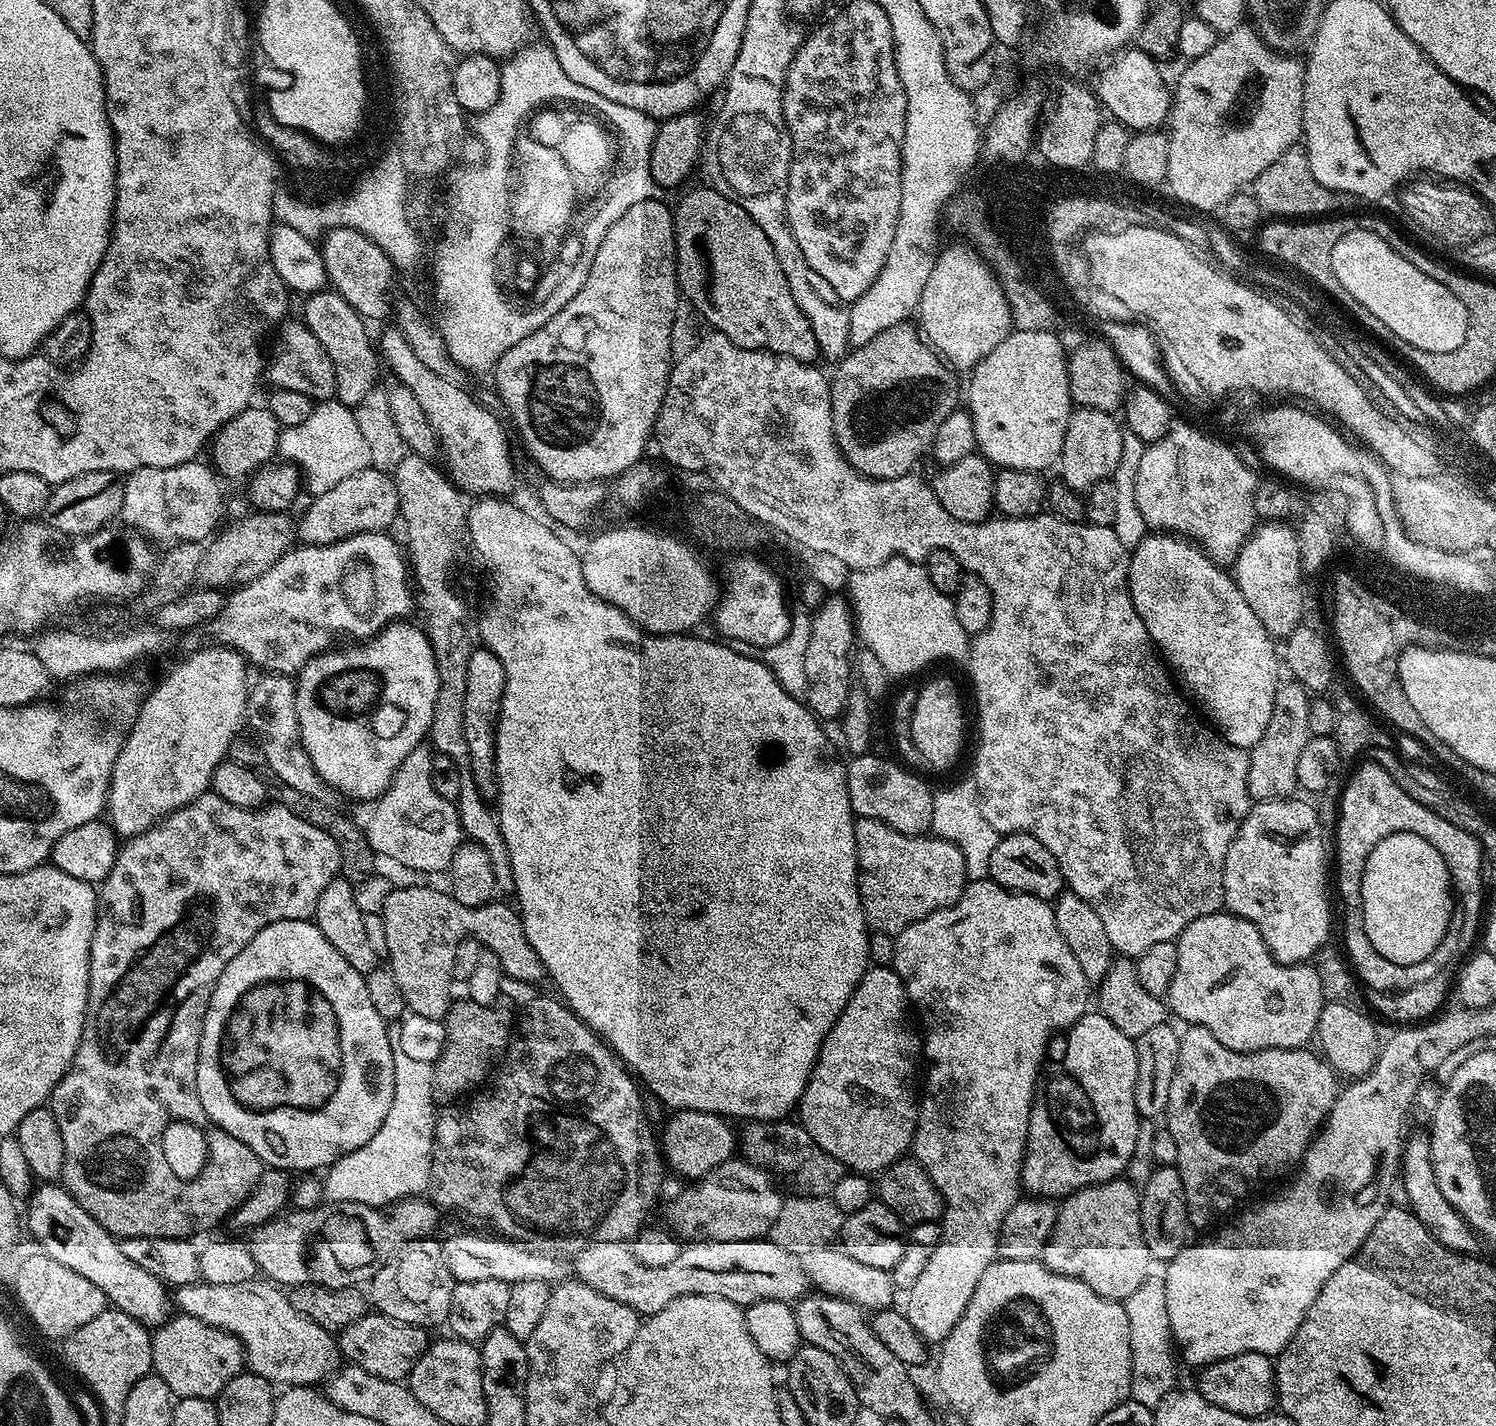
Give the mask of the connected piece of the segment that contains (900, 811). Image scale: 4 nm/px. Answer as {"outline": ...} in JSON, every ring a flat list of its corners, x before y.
{"outline":[[856,754,849,759,846,764,848,774,848,797,853,813,857,817,865,816,874,818,894,830,898,830,907,836,922,836,931,829,934,818,934,802,932,801,933,789,928,789,928,784,920,776,915,776,912,772,907,772,907,767,895,764,892,760,883,760,880,756,873,754]]}

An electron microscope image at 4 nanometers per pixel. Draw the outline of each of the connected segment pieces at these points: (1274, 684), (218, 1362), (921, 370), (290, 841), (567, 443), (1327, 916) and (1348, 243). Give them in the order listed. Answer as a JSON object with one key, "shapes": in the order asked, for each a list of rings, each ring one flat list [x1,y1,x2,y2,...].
{"shapes":[[[1148,534,1131,549,1128,593,1153,645,1174,672,1176,667,1175,675,1180,675,1188,683,1189,690,1212,715,1211,723,1220,735,1235,748,1251,750,1262,734,1266,734,1266,726,1276,709,1282,664,1278,659,1277,646,1272,645,1275,644,1273,637,1268,635,1262,622,1258,622,1258,616,1250,610,1246,598,1242,598,1235,579,1224,572,1227,571,1191,540,1175,534]],[[173,1315,152,1332,152,1372,170,1386,173,1397,211,1400,245,1368,244,1347,239,1339,196,1317]],[[912,322,895,324,886,330,882,330,882,334,878,334,874,338,870,338,870,342,853,347,843,360,835,365,836,373,830,376,830,387,832,389,832,425,836,431,836,441,840,447,840,452,850,462,850,466,854,466,864,476,873,476,876,480,889,480,890,478,898,478,899,476,909,475,913,471,912,468,919,462,923,456,931,449,932,440,938,434,938,426,942,426,942,422,946,422,946,418,950,418,952,412,957,411,956,404,956,380,953,369,938,355,935,348,928,343,927,339,918,331,917,325]],[[211,790,203,792,186,806,177,809,159,822,153,823,137,836,131,837,128,844,119,849,116,861,108,877,98,888,96,906,96,929,92,935,92,944,158,944,154,950,142,948,136,958,126,966,126,970,118,976,112,990,106,992,100,1006,88,1010,84,1014,84,1029,78,1042,78,1050,74,1054,72,1064,66,1074,56,1084,50,1097,50,1107,58,1126,62,1130,64,1143,64,1175,63,1187,78,1203,98,1221,107,1232,117,1238,126,1236,157,1236,158,1238,195,1237,195,1232,211,1226,215,1220,223,1221,231,1216,232,1211,246,1199,250,1190,258,1182,262,1171,262,1162,238,1138,226,1134,217,1124,208,1119,206,1110,202,1110,202,1102,198,1102,196,1093,196,1066,198,1064,198,1042,200,1027,208,1009,208,999,212,988,218,982,222,970,249,944,266,926,283,920,307,920,315,917,318,906,318,894,330,886,330,882,340,871,340,847,326,830,314,826,311,819,291,812,284,804,265,803,255,808,243,808,231,804,218,793]],[[653,198,653,199,648,199,648,200,646,200,646,201,642,201,642,202,637,202,637,203,635,203,635,205,634,205,634,206,632,206,632,207,630,207,630,210,628,210,628,211,626,211,626,214,623,214,623,216,622,216,622,218,620,218,620,219,619,219,619,220,618,220,618,222,614,222,614,224,613,224,613,225,612,225,612,226,610,226,610,227,609,227,609,229,608,229,608,230,606,230,606,234,605,234,605,236,604,236,604,237,602,237,602,238,601,238,601,245,600,245,600,246,598,246,598,250,597,250,597,252,596,252,596,253,594,253,594,254,593,254,593,262,592,262,592,264,589,264,589,265,587,265,587,268,586,268,586,273,587,273,587,272,588,272,588,281,586,281,586,282,585,282,585,284,584,284,584,285,582,285,582,284,580,284,580,285,579,285,579,287,577,287,577,289,576,289,576,293,575,293,575,294,574,294,574,298,570,298,570,302,568,302,568,303,566,303,566,306,563,306,563,307,562,307,562,310,558,310,558,312,557,312,557,313,554,313,554,314,553,314,553,315,552,315,552,316,550,316,550,317,548,317,548,318,547,318,547,319,545,319,545,320,544,320,544,321,543,321,543,323,541,323,541,326,540,326,540,328,539,328,539,329,538,329,538,330,534,330,534,334,530,334,530,335,529,335,529,336,527,336,527,337,526,337,526,338,522,338,522,342,518,342,518,343,517,343,517,344,515,344,515,345,514,345,514,346,510,346,510,350,506,350,506,351,505,351,505,352,504,352,504,353,503,353,503,354,502,354,502,358,501,358,501,359,500,359,500,361,498,361,498,362,497,362,497,363,496,363,496,367,495,367,495,369,494,369,494,377,495,377,495,376,496,376,496,392,497,392,497,394,498,394,498,395,500,395,500,400,501,400,501,402,502,402,502,403,504,403,504,408,505,408,505,410,506,410,506,411,508,411,508,416,509,416,509,417,508,417,508,416,507,416,507,419,508,419,508,420,509,420,509,421,510,421,510,424,511,424,511,420,510,420,510,419,512,419,512,424,513,424,513,426,514,426,514,427,516,427,516,432,517,432,517,434,518,434,518,435,520,435,520,440,521,440,521,442,522,442,522,443,524,443,524,448,525,448,525,450,526,450,526,451,528,451,528,456,529,456,529,458,530,458,530,459,532,459,532,460,533,460,533,462,534,462,534,463,536,463,536,464,537,464,537,466,538,466,538,467,540,467,540,468,541,468,541,470,542,470,542,471,544,471,544,472,545,472,545,474,546,474,546,476,545,476,545,477,547,477,547,479,548,479,548,480,549,480,549,481,555,481,555,482,556,482,556,483,557,483,557,484,565,484,565,485,575,485,575,486,592,486,592,485,594,485,594,484,592,484,592,483,594,483,594,482,595,482,595,480,608,480,608,479,610,479,610,480,609,480,609,481,611,481,611,480,612,480,612,479,613,479,613,478,619,478,619,477,620,477,620,476,621,476,621,474,622,474,622,473,623,473,623,472,626,472,626,471,628,471,628,469,629,469,629,468,634,468,634,467,636,467,636,465,637,465,637,464,639,464,639,463,641,463,641,460,642,460,642,457,643,457,643,456,640,456,640,455,642,455,642,454,643,454,643,452,644,452,644,447,646,447,646,446,647,446,647,444,650,444,650,437,651,437,651,436,652,436,652,435,653,435,653,432,654,432,654,429,655,429,655,427,656,427,656,416,657,416,657,415,658,415,658,414,659,414,659,413,660,413,660,407,661,407,661,406,662,406,662,402,663,402,663,401,664,401,664,395,665,395,665,394,666,394,666,390,667,390,667,389,668,389,668,377,669,377,669,375,670,375,670,369,668,369,668,367,670,367,670,366,671,366,671,364,672,364,672,354,674,354,674,347,673,347,673,346,672,346,672,345,671,345,671,344,669,344,669,343,667,343,667,340,668,340,668,327,669,327,669,323,668,323,668,321,669,321,669,315,670,315,670,314,677,314,677,312,678,312,678,306,676,306,676,296,677,296,677,297,678,297,678,281,677,281,677,278,676,278,676,261,675,261,675,259,676,259,676,229,675,229,675,227,674,227,674,212,673,212,673,209,672,209,672,208,671,208,671,207,669,207,669,208,667,208,667,206,666,206,666,205,664,205,664,204,663,204,663,202,662,202,662,201,660,201,660,198]],[[1296,799,1261,800,1249,807,1234,842,1230,842,1222,874,1223,907,1253,924,1279,964,1311,961,1316,951,1329,943,1328,935,1332,932,1332,904,1328,901,1330,864,1324,861,1324,828,1319,814,1306,801]],[[1356,226,1345,236,1338,238,1334,242,1334,250,1332,251,1332,269,1338,282,1342,282,1345,290,1357,302,1366,310,1370,310,1370,313,1374,314,1374,318,1378,318,1382,322,1382,326,1388,326,1403,341,1410,342,1410,345,1421,350,1444,352,1452,349,1455,344,1461,345,1466,338,1467,312,1459,298,1452,296,1442,280,1435,280,1422,274,1422,270,1418,270,1418,266,1411,264,1407,256,1398,254,1398,250,1391,248,1387,239,1381,236,1379,231,1367,232,1366,229]]]}

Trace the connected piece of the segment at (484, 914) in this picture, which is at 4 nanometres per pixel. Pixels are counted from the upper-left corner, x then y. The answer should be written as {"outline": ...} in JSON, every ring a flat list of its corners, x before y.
{"outline":[[396,888,384,897,384,925,386,926,386,942,383,951,388,951,387,967,398,984,402,998,407,1004,407,1011,423,1014,426,1018,443,1021,448,1009,454,1003,452,984,454,985,454,969,456,966,456,948,461,942,462,934,475,934,486,945,487,951,493,952,500,959,503,973,514,980,525,980,530,986,536,986,546,973,538,954,530,946,526,932,520,921,519,911,515,907,507,908,504,904,489,902,481,908,467,908,462,902,454,899,451,891,439,892,436,888]]}

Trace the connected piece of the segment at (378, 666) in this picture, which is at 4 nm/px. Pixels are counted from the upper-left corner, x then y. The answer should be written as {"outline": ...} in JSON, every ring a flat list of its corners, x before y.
{"outline":[[408,622,385,624,375,636,357,643,360,644,357,648,344,648,341,652,336,652,337,650,321,652,319,656,308,661,300,669,294,680,296,686,296,717,300,727,300,744,304,747,305,754,310,758,310,762,320,776,321,781,327,787,329,784,334,791,341,792,342,795,349,796,352,800,368,800,367,802,379,800,381,794,390,786,394,774,402,766,406,754,410,754,410,750,414,750,420,744,425,743,432,727,432,715,434,714,434,706,438,698,438,686,440,685,434,650,432,649,432,643,428,640,428,633,423,627,417,626,415,628,412,624,404,623]]}

